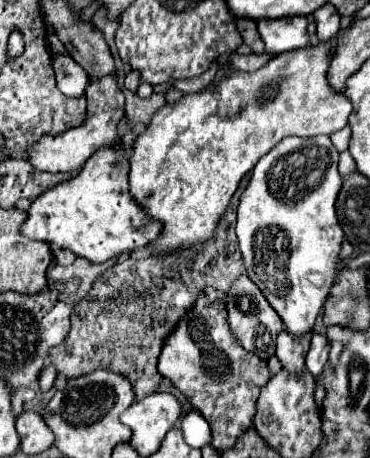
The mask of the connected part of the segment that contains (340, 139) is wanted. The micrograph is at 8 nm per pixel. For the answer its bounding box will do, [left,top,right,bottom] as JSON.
[331,125,351,151]

